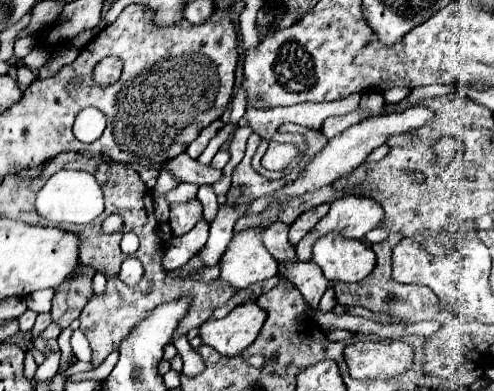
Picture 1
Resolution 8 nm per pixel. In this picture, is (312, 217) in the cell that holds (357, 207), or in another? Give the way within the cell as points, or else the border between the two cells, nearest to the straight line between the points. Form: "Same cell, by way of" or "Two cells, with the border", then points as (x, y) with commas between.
Two cells, with the border (312, 230), (317, 225), (317, 222), (319, 222), (319, 220), (321, 220), (321, 218), (323, 218), (325, 214), (327, 214), (330, 208), (330, 203)

